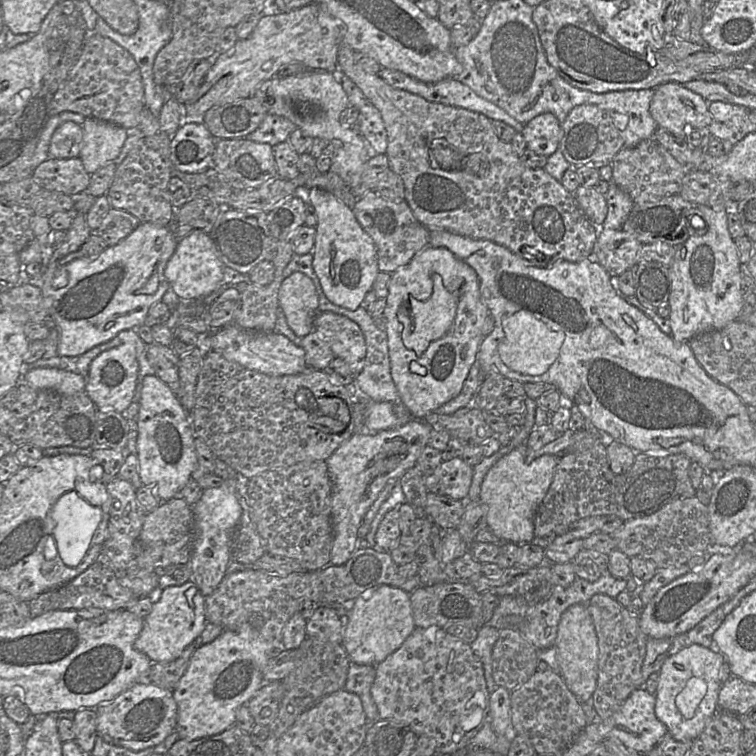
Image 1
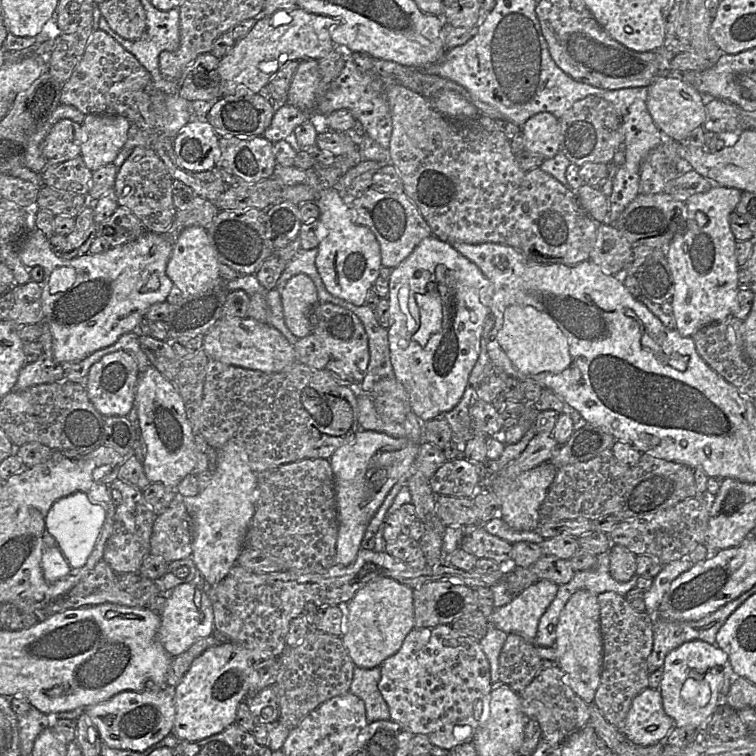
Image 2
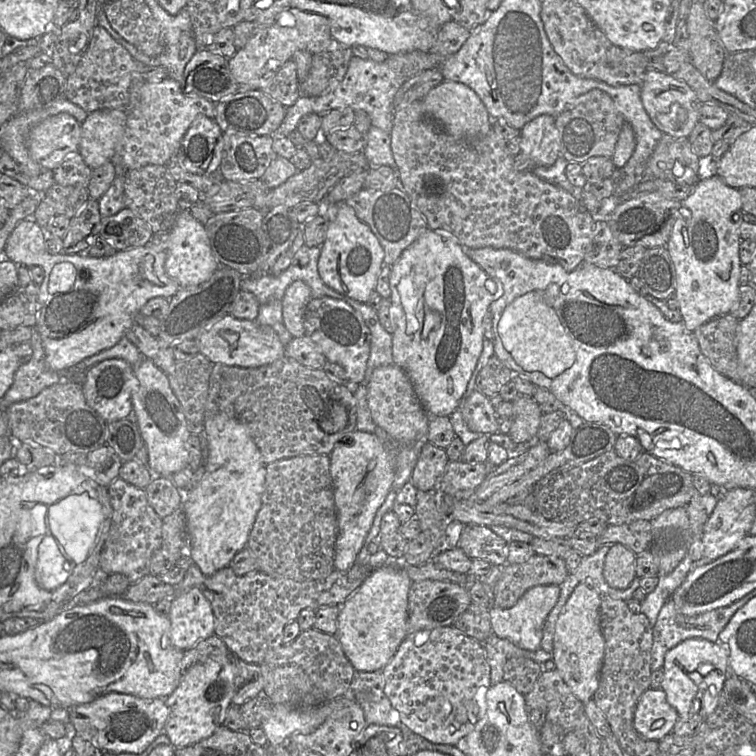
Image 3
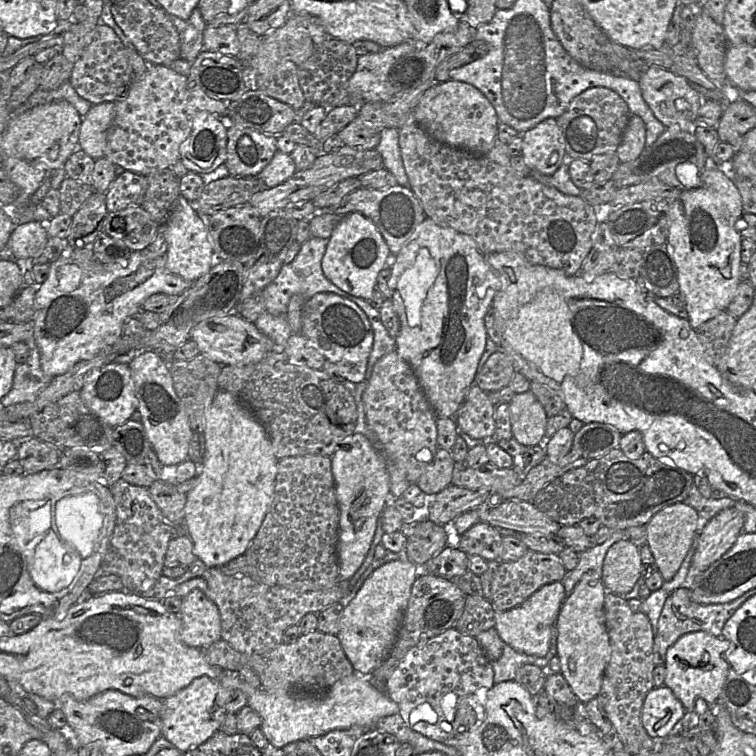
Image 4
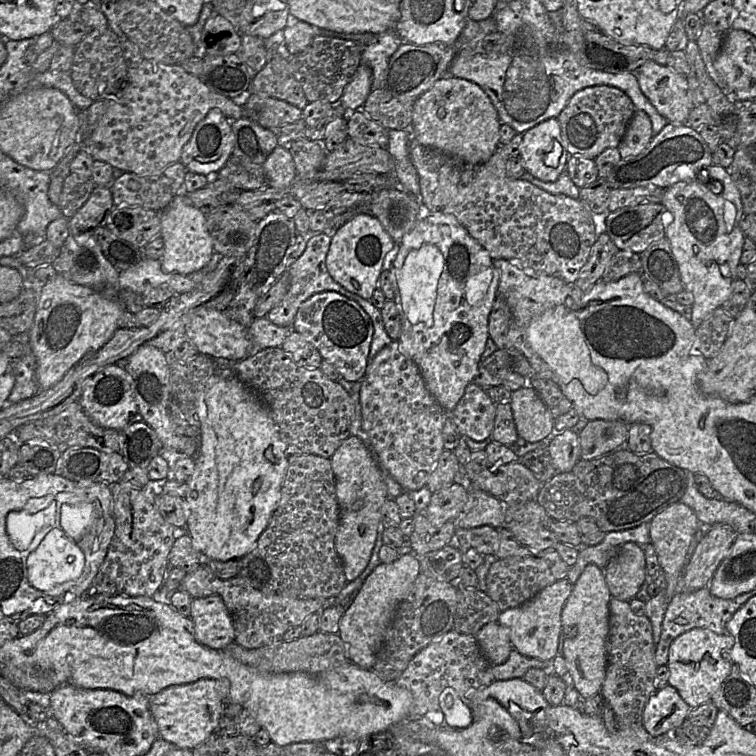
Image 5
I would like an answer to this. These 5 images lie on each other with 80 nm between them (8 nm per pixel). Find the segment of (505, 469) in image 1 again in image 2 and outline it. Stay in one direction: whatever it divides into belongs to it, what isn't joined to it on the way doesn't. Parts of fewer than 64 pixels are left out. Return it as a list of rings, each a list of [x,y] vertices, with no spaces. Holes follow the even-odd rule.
[[[544,462],[520,474],[513,482],[502,485],[495,494],[501,502],[501,519],[518,531],[535,531],[539,524],[539,508],[555,479],[557,468],[550,462]]]

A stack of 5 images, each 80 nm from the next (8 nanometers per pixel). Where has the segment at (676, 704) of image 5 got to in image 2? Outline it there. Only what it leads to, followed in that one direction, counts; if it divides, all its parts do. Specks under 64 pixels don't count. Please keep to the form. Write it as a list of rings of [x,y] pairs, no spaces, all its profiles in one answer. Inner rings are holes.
[[[646,688],[633,699],[621,732],[631,743],[648,746],[665,741],[673,727],[673,719],[663,709],[659,689]]]

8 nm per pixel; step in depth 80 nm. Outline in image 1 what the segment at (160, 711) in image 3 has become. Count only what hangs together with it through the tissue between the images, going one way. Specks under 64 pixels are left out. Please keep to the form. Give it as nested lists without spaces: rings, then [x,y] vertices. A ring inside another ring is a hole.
[[[136,683],[120,693],[111,702],[101,704],[95,709],[97,713],[96,731],[106,742],[132,751],[141,751],[163,742],[176,727],[177,704],[173,690],[154,684]]]

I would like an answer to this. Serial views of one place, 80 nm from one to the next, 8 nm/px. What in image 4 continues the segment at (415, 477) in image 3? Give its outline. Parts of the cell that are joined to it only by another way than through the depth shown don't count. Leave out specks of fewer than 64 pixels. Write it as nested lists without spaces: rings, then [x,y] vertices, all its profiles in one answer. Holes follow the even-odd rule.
[[[438,448],[431,463],[426,467],[416,485],[428,496],[433,497],[452,481],[455,461],[450,451]]]

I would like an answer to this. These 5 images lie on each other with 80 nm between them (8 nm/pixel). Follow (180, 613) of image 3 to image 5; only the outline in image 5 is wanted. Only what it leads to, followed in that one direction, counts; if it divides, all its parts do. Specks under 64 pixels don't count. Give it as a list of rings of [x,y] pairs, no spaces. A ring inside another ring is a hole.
[[[221,596],[194,598],[189,617],[194,624],[195,639],[203,646],[224,650],[234,642],[233,620]]]

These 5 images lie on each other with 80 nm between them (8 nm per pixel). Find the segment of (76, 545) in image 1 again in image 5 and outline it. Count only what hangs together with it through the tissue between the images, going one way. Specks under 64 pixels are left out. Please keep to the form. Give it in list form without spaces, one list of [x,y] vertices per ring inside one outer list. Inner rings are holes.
[[[99,503],[62,504],[60,507],[60,527],[77,543],[87,537],[90,546],[93,546],[103,526],[104,520]]]

